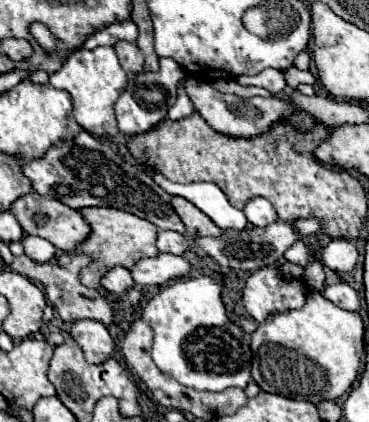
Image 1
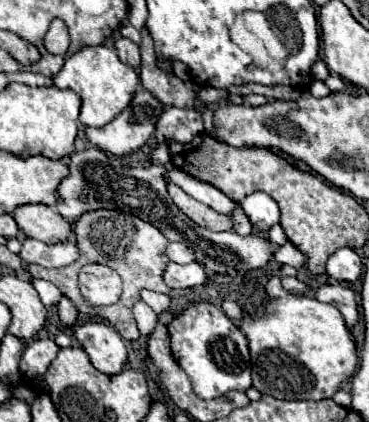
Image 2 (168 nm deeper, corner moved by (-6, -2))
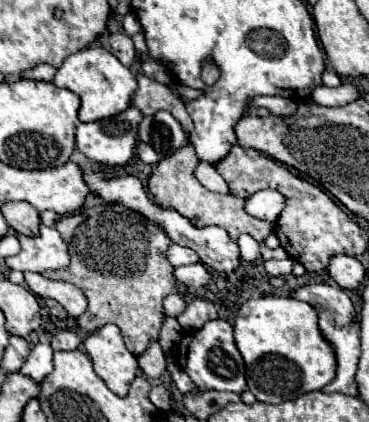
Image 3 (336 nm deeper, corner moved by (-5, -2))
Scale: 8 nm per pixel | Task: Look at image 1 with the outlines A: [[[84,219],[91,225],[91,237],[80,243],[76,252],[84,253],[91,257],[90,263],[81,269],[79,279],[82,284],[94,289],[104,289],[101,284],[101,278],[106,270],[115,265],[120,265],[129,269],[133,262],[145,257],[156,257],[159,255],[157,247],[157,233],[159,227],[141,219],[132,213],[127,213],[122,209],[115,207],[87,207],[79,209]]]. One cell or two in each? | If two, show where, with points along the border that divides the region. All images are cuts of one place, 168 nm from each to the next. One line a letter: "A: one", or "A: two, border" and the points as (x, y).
A: one

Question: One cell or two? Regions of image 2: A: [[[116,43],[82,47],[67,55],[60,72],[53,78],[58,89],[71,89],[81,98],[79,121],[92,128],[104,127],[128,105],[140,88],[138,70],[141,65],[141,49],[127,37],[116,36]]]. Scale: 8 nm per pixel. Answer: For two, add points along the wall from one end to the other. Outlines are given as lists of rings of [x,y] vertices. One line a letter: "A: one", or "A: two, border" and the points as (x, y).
A: two, border (113, 44), (117, 56), (137, 71)

